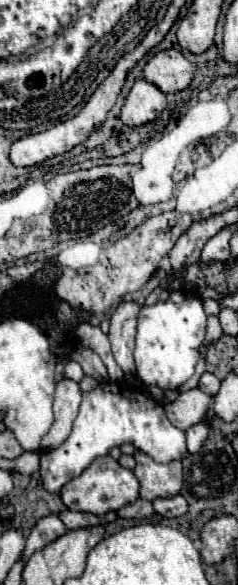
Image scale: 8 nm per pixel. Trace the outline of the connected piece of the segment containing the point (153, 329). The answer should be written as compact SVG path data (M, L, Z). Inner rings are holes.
M173 291L167 301L159 301L151 307L143 307L137 325L135 345L135 371L145 385L157 385L161 389L177 389L193 373L201 357L199 347L205 339L207 315L203 303L195 293Z

